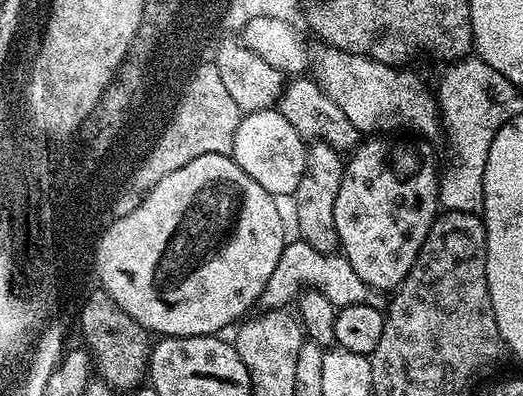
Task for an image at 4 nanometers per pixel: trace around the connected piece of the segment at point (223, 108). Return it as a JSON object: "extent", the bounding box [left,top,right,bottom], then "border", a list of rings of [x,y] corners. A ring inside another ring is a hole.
{"extent":[133,68,242,193],"border":[[[203,68],[200,73],[197,72],[197,80],[193,80],[193,88],[189,88],[189,96],[185,96],[185,104],[181,104],[177,120],[173,120],[173,128],[165,132],[165,140],[157,144],[157,152],[149,156],[149,164],[136,173],[133,188],[145,186],[145,193],[150,192],[167,174],[179,170],[179,166],[187,166],[187,162],[203,154],[230,155],[242,115],[225,88],[223,78],[218,78],[213,68]]]}

